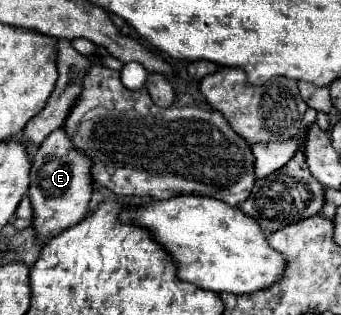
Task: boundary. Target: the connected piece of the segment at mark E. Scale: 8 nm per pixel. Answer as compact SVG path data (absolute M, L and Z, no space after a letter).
M63 129L53 131L37 149L31 167L31 185L29 199L33 203L33 223L35 239L45 243L51 235L59 235L67 227L77 225L77 221L85 219L87 205L91 201L91 175L89 175L89 159L85 159L73 143L67 139Z

